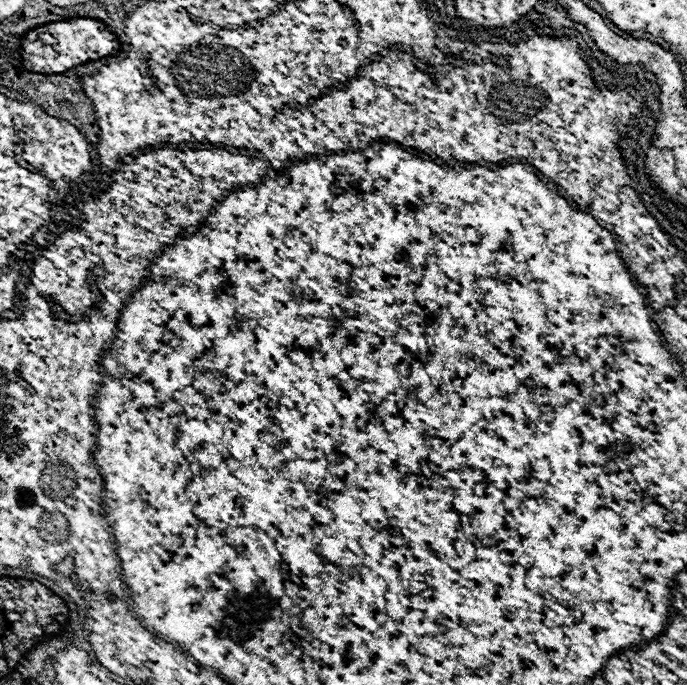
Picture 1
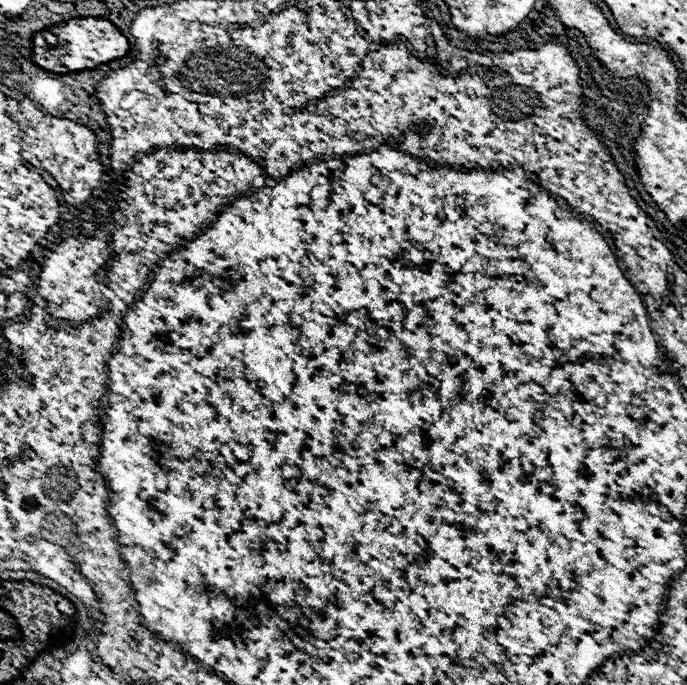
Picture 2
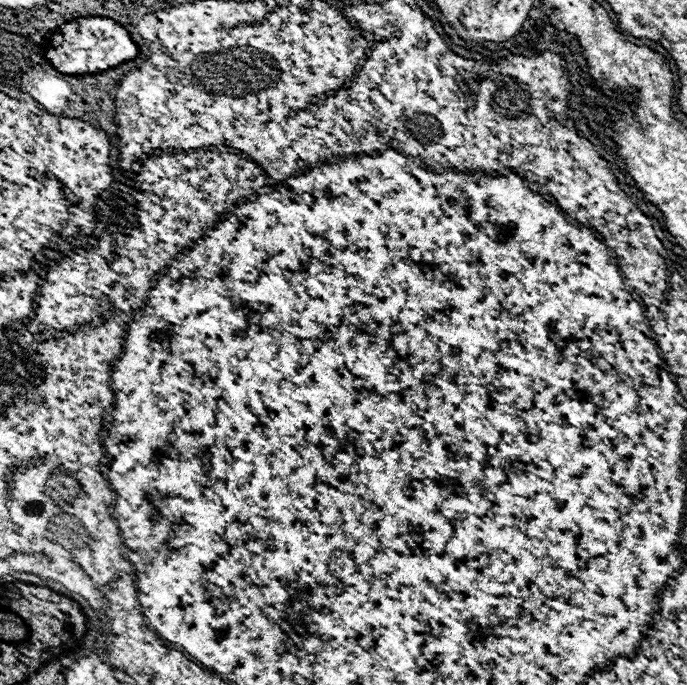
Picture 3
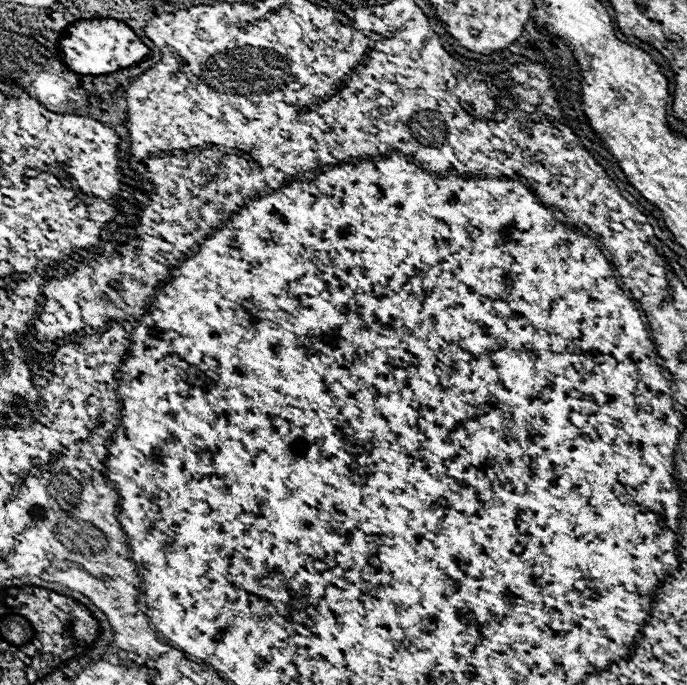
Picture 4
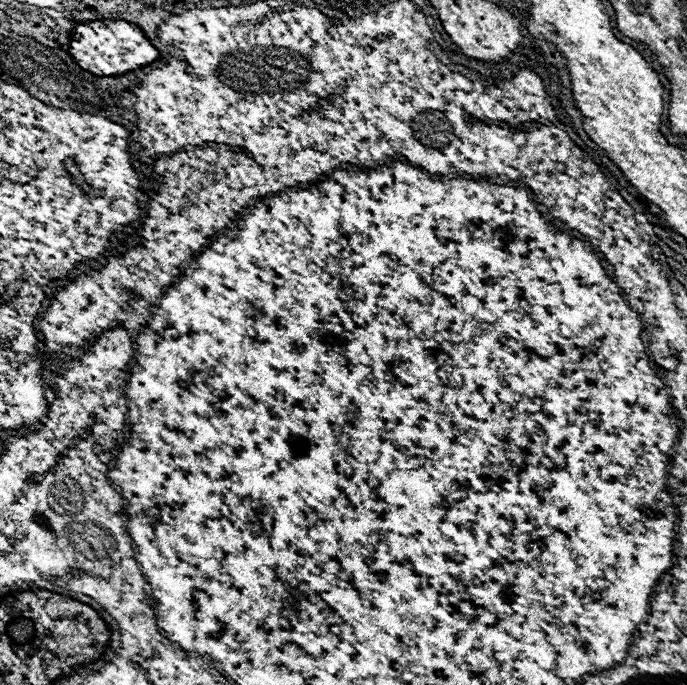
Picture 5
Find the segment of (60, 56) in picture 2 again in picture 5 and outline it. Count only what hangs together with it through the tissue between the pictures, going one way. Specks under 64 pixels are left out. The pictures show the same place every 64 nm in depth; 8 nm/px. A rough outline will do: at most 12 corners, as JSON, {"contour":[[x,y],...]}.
{"contour":[[92,20],[68,54],[96,76],[126,74],[158,58],[142,30]]}

